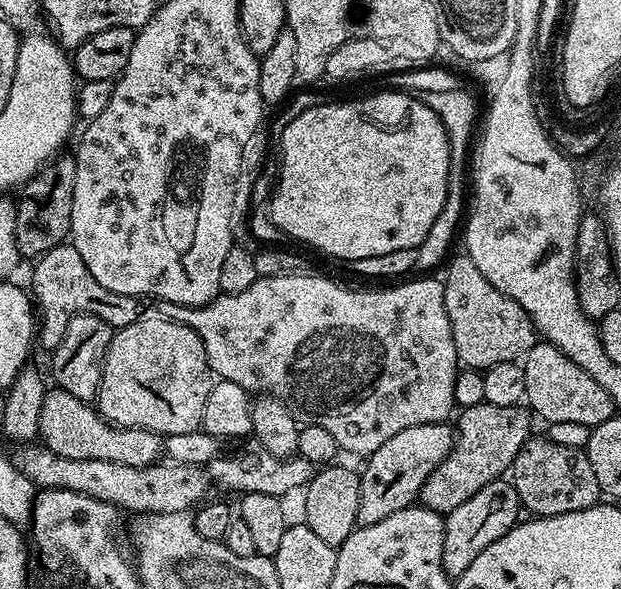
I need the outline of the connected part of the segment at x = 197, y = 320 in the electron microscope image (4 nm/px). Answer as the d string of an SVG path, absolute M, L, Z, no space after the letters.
M311 272L300 276L268 276L258 278L252 288L244 288L244 292L235 294L219 293L213 302L204 306L181 306L171 302L158 302L157 317L164 320L179 322L191 326L200 336L204 344L206 359L211 371L221 381L240 384L251 392L265 392L267 395L279 398L290 409L290 413L297 416L303 423L320 428L328 428L332 436L336 436L339 447L350 454L369 456L384 444L384 440L392 440L396 432L404 432L404 428L416 428L416 424L445 423L446 417L456 410L454 393L456 380L460 373L460 363L456 352L456 340L452 340L452 324L448 324L448 312L444 308L444 288L441 281L434 276L418 276L415 282L402 280L397 284L390 284L387 290L349 290L322 274Z

